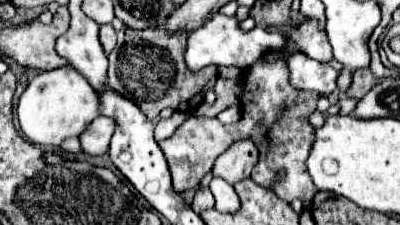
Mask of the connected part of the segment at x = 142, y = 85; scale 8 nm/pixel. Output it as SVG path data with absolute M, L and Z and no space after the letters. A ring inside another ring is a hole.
M149 27L143 31L121 29L117 33L117 47L109 53L109 81L107 85L121 97L133 101L149 119L155 119L161 109L171 107L175 111L189 111L203 101L203 93L213 89L217 81L217 67L209 65L201 71L189 71L185 67L185 31L167 31L161 27Z

